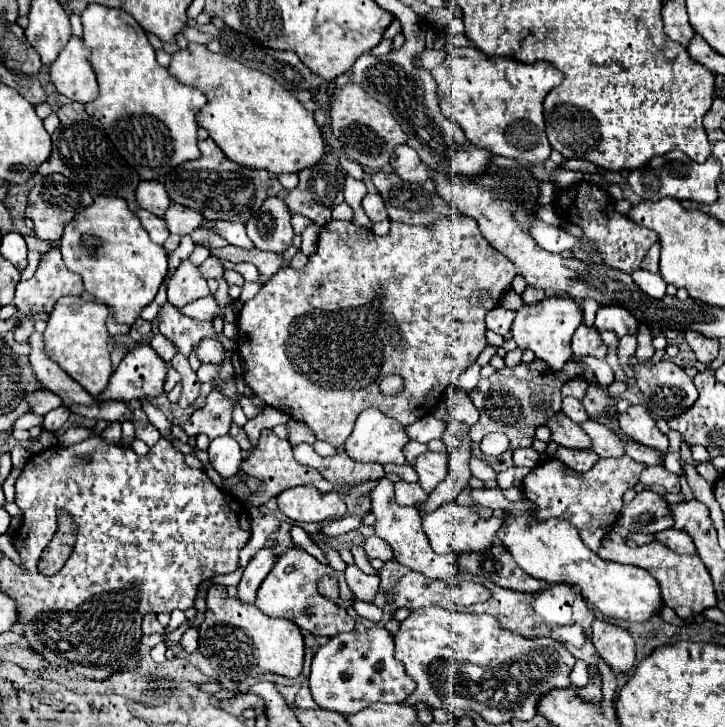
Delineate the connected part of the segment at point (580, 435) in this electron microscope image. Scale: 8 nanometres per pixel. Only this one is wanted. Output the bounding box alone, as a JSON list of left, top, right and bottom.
[547,413,591,449]

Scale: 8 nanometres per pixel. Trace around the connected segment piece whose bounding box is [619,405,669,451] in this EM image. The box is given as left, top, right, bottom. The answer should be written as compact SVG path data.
M631 405L625 413L619 413L619 425L629 437L639 441L641 445L655 447L661 451L669 447L667 435L657 427L655 419L647 413L643 405Z

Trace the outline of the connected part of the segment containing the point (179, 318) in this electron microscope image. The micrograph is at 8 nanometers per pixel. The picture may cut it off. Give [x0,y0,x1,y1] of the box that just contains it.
[157,303,237,355]

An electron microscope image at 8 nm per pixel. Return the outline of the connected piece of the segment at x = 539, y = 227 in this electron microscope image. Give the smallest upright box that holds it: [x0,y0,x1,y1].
[529,217,577,253]

